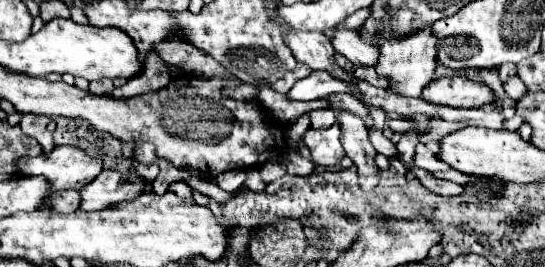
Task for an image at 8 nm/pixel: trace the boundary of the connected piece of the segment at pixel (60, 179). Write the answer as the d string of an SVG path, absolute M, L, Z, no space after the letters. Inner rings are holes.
M56 147L50 155L42 153L38 157L22 157L18 161L20 173L42 175L58 187L80 191L90 179L102 171L102 159L90 157L80 147Z

